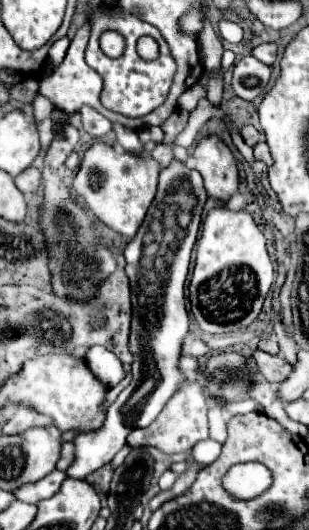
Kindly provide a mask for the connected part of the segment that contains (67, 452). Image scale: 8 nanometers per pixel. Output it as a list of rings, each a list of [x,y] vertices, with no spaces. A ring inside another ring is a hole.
[[[66,441],[64,445],[62,445],[62,453],[60,453],[60,461],[58,461],[58,469],[60,471],[66,471],[70,465],[72,465],[72,461],[74,461],[74,443],[72,441]]]

